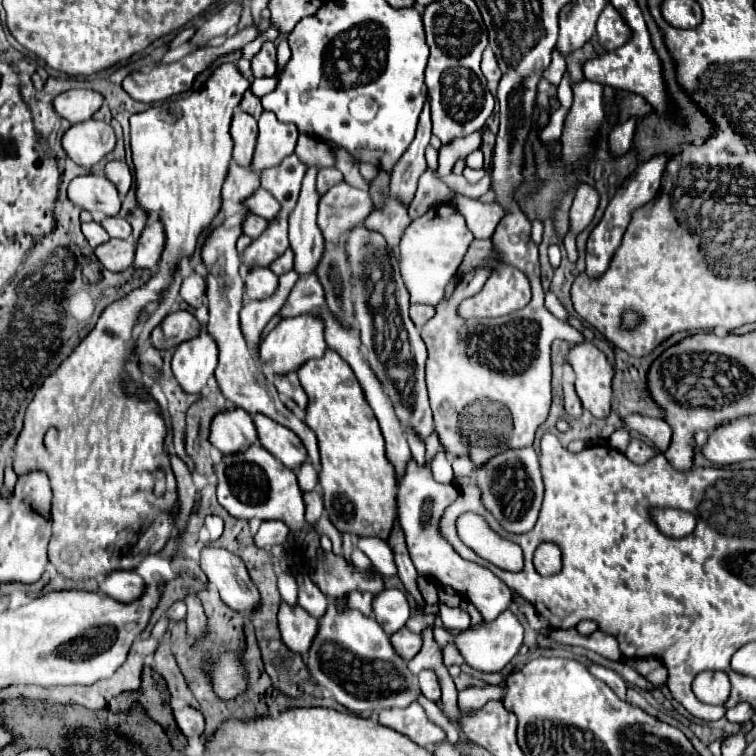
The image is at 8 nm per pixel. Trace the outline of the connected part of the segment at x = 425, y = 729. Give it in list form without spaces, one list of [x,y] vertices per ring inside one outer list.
[[[412,702],[406,708],[380,710],[380,724],[398,730],[424,748],[432,748],[434,744],[446,740],[446,732],[426,716],[418,702]]]

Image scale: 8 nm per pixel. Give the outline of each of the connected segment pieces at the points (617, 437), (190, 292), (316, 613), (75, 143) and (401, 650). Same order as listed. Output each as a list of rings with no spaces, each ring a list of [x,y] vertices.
[[[618,430],[618,432],[614,432],[612,436],[610,436],[610,446],[614,446],[614,448],[618,448],[620,452],[624,452],[626,450],[626,446],[628,446],[628,440],[630,440],[630,434],[626,432],[626,430]]]
[[[190,274],[188,278],[184,278],[182,288],[180,288],[182,298],[192,306],[192,308],[200,308],[204,304],[204,294],[206,294],[206,280],[200,274]]]
[[[296,578],[298,582],[298,604],[308,610],[314,618],[322,618],[328,606],[328,598],[310,578]]]
[[[84,120],[70,126],[62,136],[62,146],[78,166],[92,168],[114,148],[114,130],[102,120]]]
[[[400,628],[398,632],[394,632],[394,634],[390,636],[390,642],[392,642],[394,650],[402,656],[402,660],[408,662],[408,660],[412,660],[414,654],[418,654],[420,634],[410,632],[408,628]]]

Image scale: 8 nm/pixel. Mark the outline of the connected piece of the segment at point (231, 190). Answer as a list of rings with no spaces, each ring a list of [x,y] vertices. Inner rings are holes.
[[[230,164],[228,178],[222,188],[222,198],[234,204],[242,204],[260,188],[260,176],[250,168],[242,168],[238,164]]]

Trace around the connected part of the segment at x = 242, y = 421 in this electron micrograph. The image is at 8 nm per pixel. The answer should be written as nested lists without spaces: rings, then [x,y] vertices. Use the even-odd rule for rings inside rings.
[[[236,408],[232,412],[224,410],[212,420],[210,442],[224,454],[236,454],[242,448],[256,444],[256,440],[258,434],[254,420],[242,408]]]

